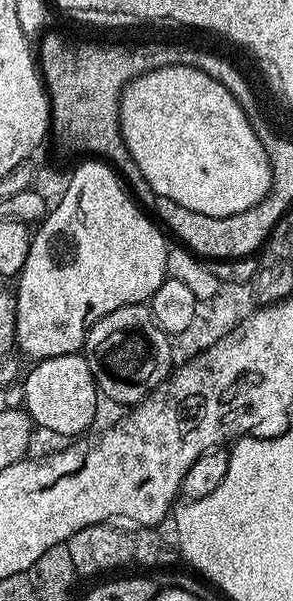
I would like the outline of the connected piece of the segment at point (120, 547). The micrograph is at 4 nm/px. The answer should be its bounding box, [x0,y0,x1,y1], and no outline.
[67,526,180,577]

